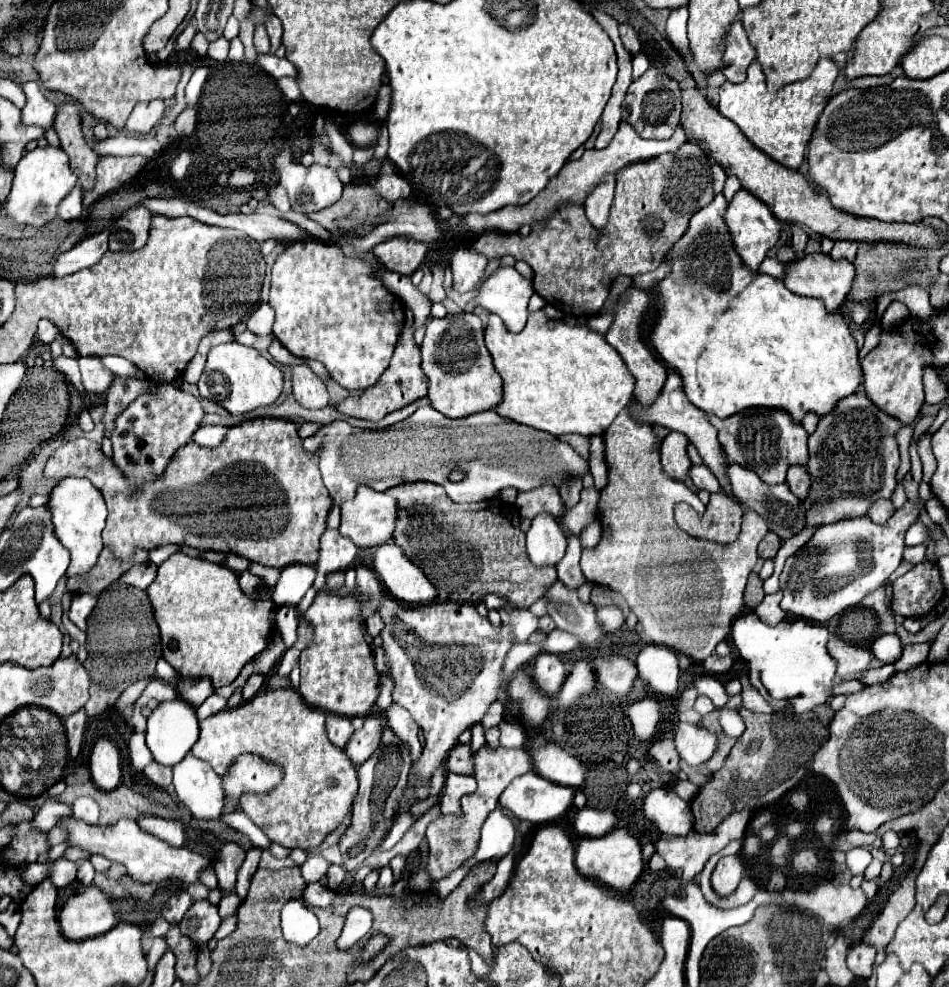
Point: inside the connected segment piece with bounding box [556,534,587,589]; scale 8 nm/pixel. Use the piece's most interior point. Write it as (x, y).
(569, 571)

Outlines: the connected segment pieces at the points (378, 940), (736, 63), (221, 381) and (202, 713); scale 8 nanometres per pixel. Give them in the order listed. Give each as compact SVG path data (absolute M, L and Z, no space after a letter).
M377 935L377 937L371 937L365 945L365 951L367 951L367 959L371 959L371 955L375 955L377 951L381 951L381 947L387 945L387 937L383 935Z
M735 19L731 35L727 35L727 49L723 55L721 71L727 77L727 81L739 83L745 79L745 71L751 61L753 61L753 47L749 47L743 25L739 23L739 19Z
M231 341L211 347L197 387L201 397L219 403L231 415L243 415L247 411L267 407L277 401L283 389L283 373L257 349Z
M211 695L209 699L205 699L199 707L195 707L195 715L197 715L197 721L203 721L211 715L215 715L217 711L223 711L227 707L227 699L219 697L219 695Z

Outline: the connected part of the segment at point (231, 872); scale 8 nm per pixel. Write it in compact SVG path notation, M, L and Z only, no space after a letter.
M225 843L223 849L219 851L219 859L213 861L213 871L217 873L219 879L219 889L221 891L233 891L235 889L235 879L237 871L245 859L245 849L235 845L235 843Z

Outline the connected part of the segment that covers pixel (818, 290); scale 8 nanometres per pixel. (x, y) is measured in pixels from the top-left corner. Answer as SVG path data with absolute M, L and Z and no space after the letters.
M811 253L811 255L805 255L801 261L795 261L783 281L791 293L821 299L825 303L827 311L837 311L837 307L841 305L841 301L847 297L847 293L853 287L855 267L853 267L853 263L849 263L845 259L833 261L825 253Z

